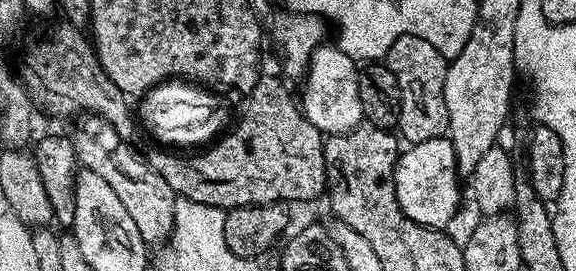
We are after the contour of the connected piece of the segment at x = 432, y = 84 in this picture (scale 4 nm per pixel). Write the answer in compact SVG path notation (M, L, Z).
M407 34L390 48L386 59L390 72L398 80L398 88L402 92L402 108L398 134L405 143L421 142L443 138L448 134L448 109L446 108L446 72L450 65L449 59L443 58L430 44L430 40L422 40L422 36Z

